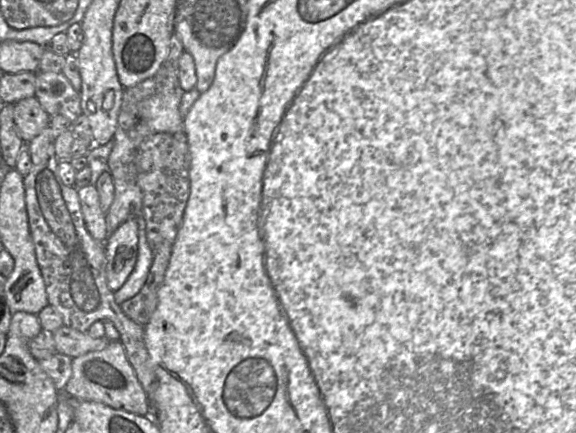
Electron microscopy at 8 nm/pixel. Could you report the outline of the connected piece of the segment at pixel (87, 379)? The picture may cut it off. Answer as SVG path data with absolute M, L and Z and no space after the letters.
M119 340L110 341L102 350L87 352L72 358L72 375L64 390L75 401L95 401L114 409L140 416L150 416L147 394L137 379L124 346Z

